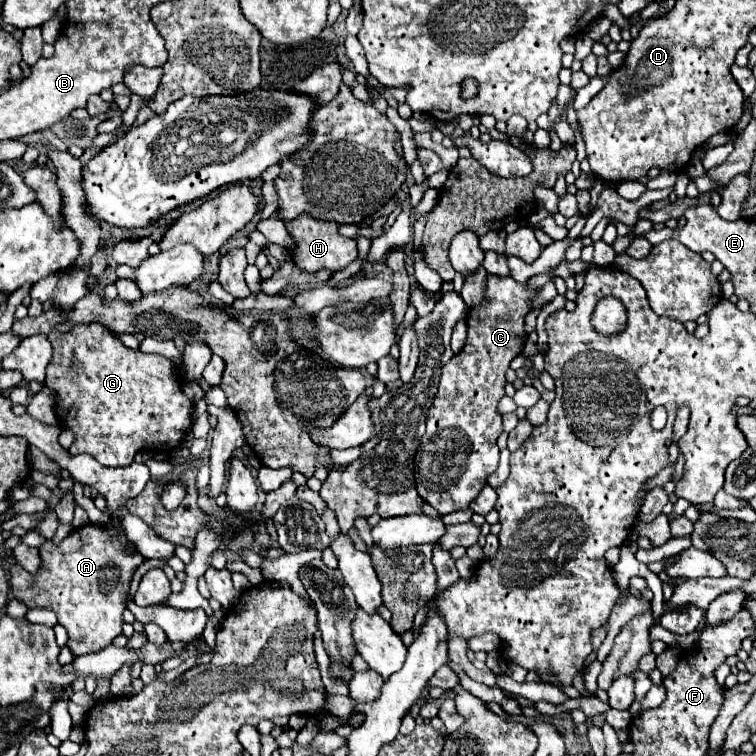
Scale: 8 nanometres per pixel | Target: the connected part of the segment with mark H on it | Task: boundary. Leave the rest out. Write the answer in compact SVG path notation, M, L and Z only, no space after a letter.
M300 215L298 219L286 223L286 229L298 241L298 245L294 249L290 249L290 255L292 255L294 263L304 271L310 271L310 273L314 273L318 269L340 271L340 269L344 269L346 265L350 265L358 257L356 241L338 235L338 223L316 221L316 219L310 219L308 215Z

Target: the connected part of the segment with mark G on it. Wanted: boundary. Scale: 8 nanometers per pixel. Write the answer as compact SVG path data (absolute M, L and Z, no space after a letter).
M100 323L76 325L68 333L48 337L54 347L54 357L46 371L44 385L56 393L56 417L62 427L72 429L74 443L68 449L72 455L88 453L104 467L124 467L134 461L138 451L174 451L192 429L194 403L184 395L184 377L174 361L162 355L146 355L132 351Z

